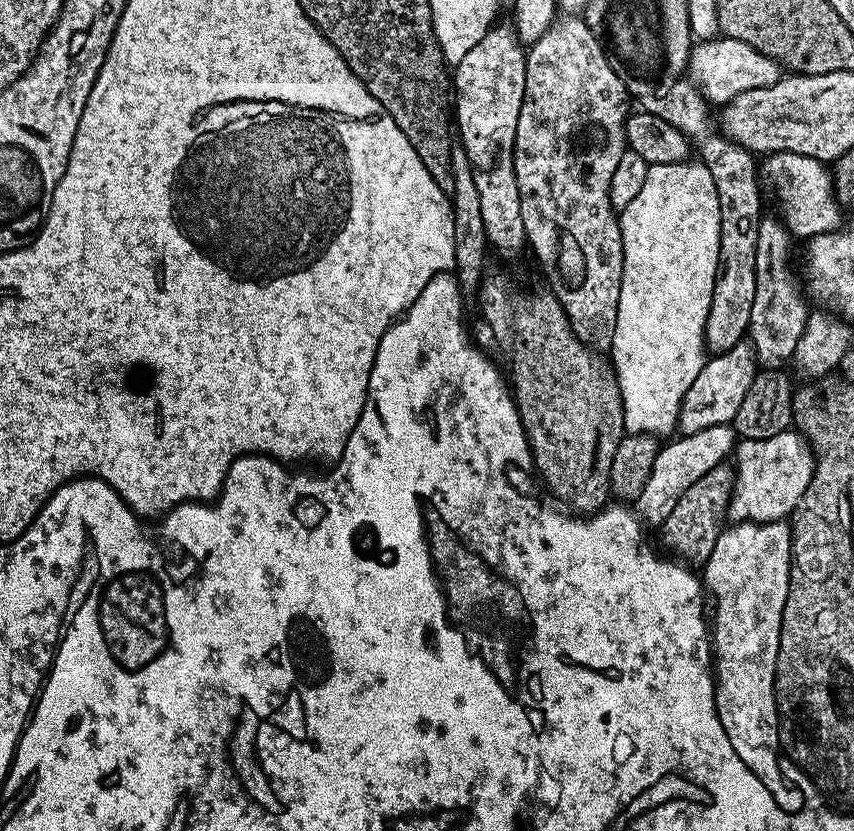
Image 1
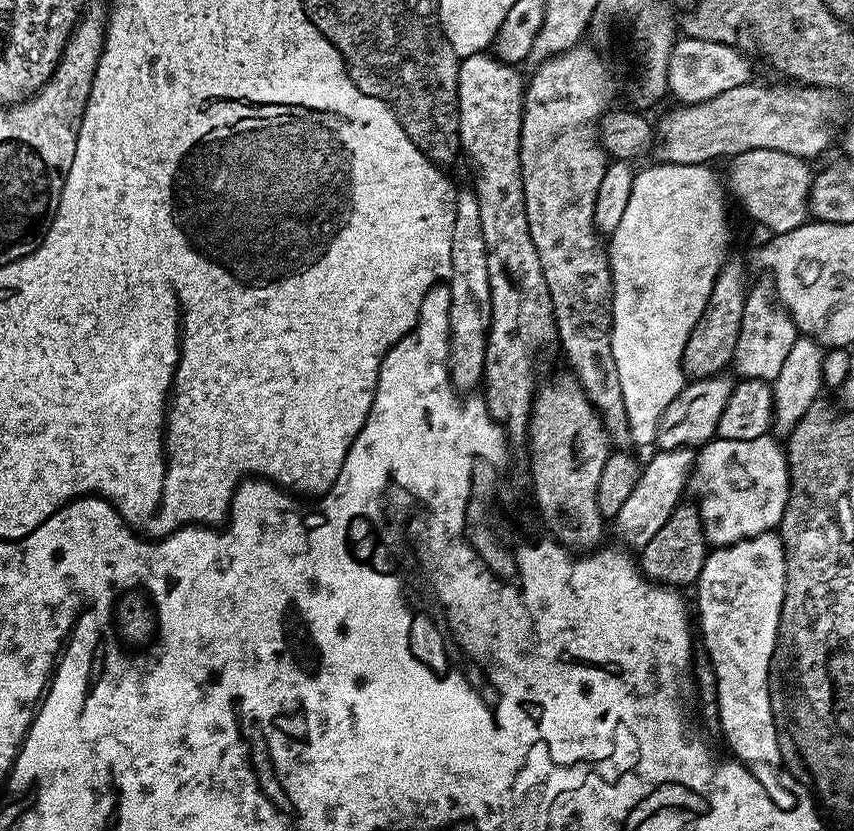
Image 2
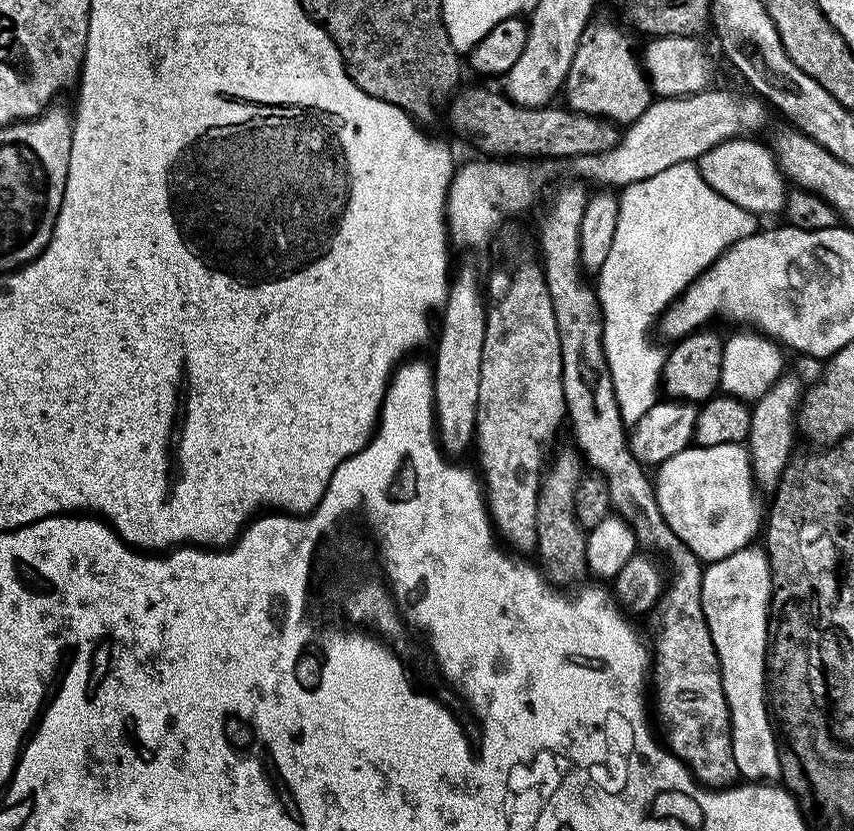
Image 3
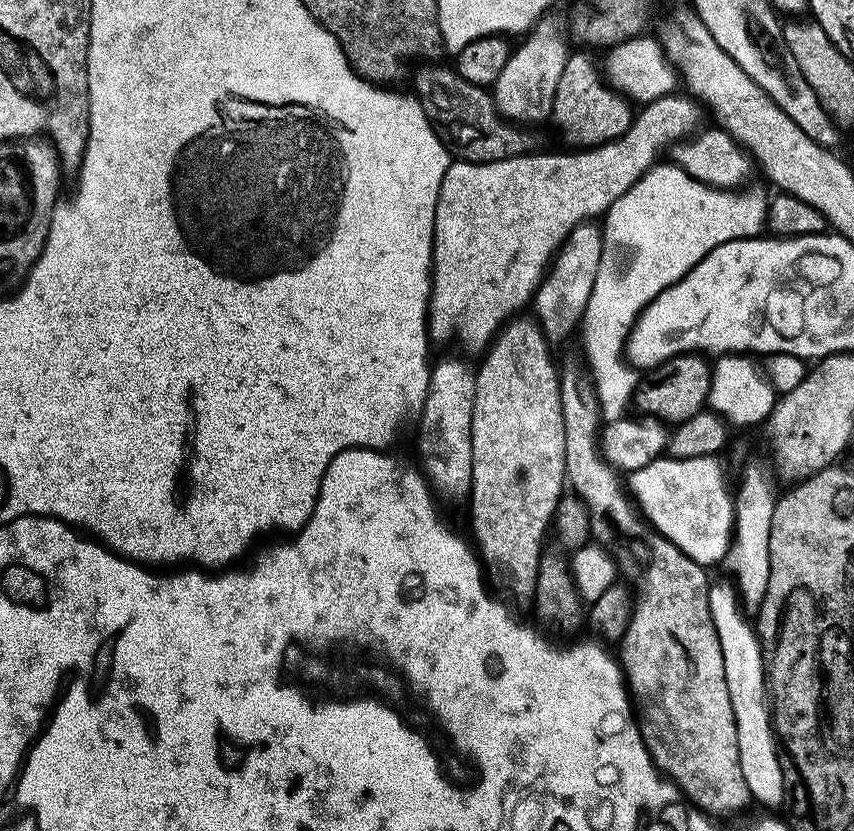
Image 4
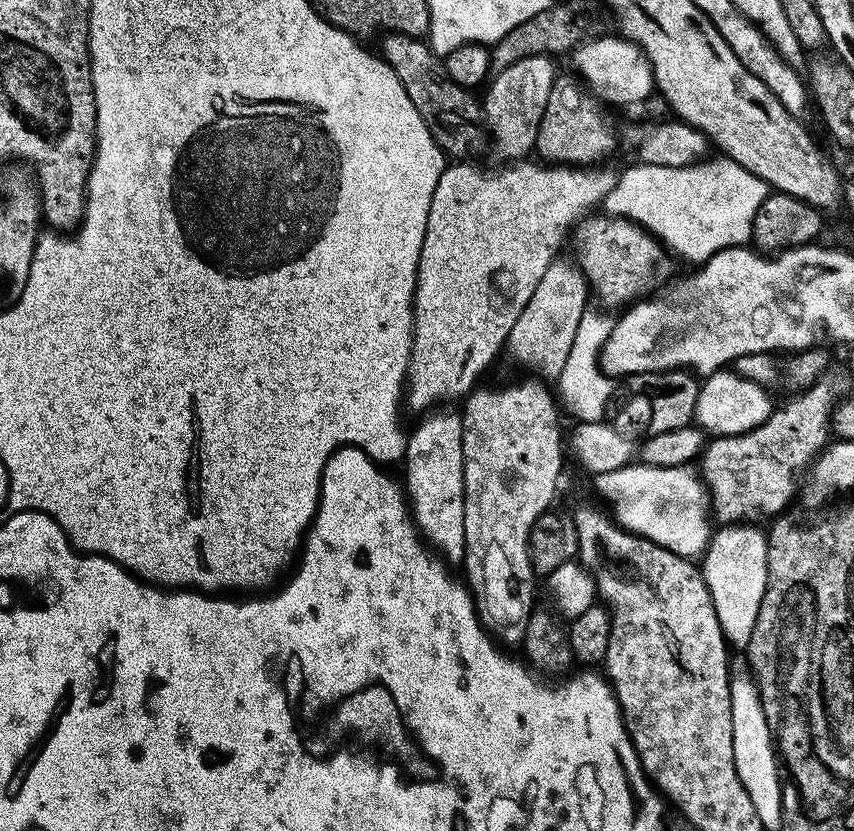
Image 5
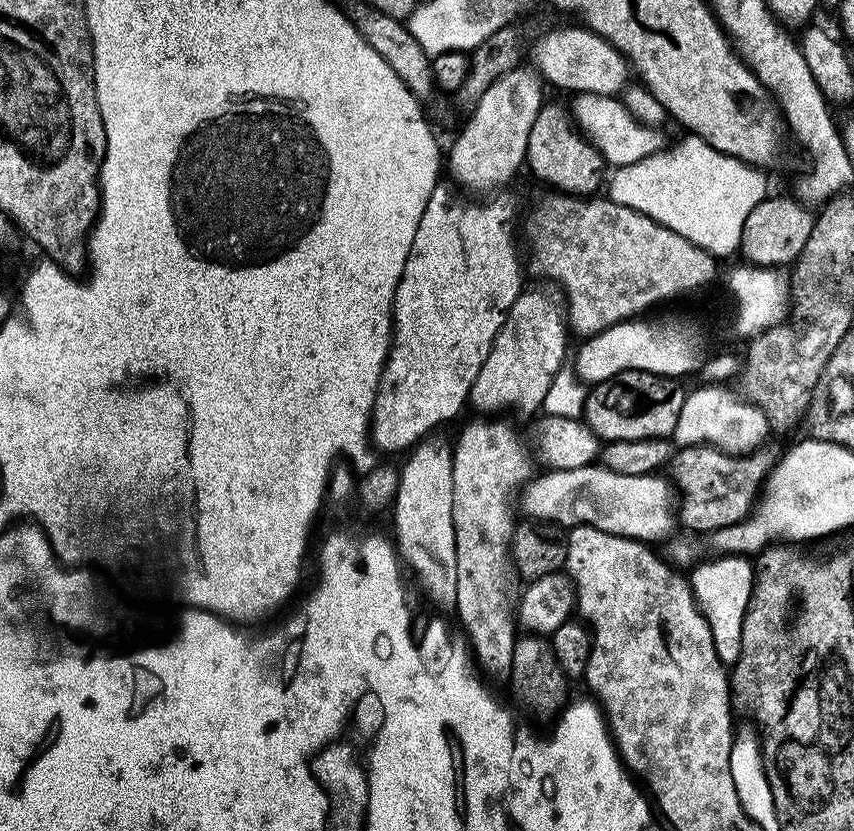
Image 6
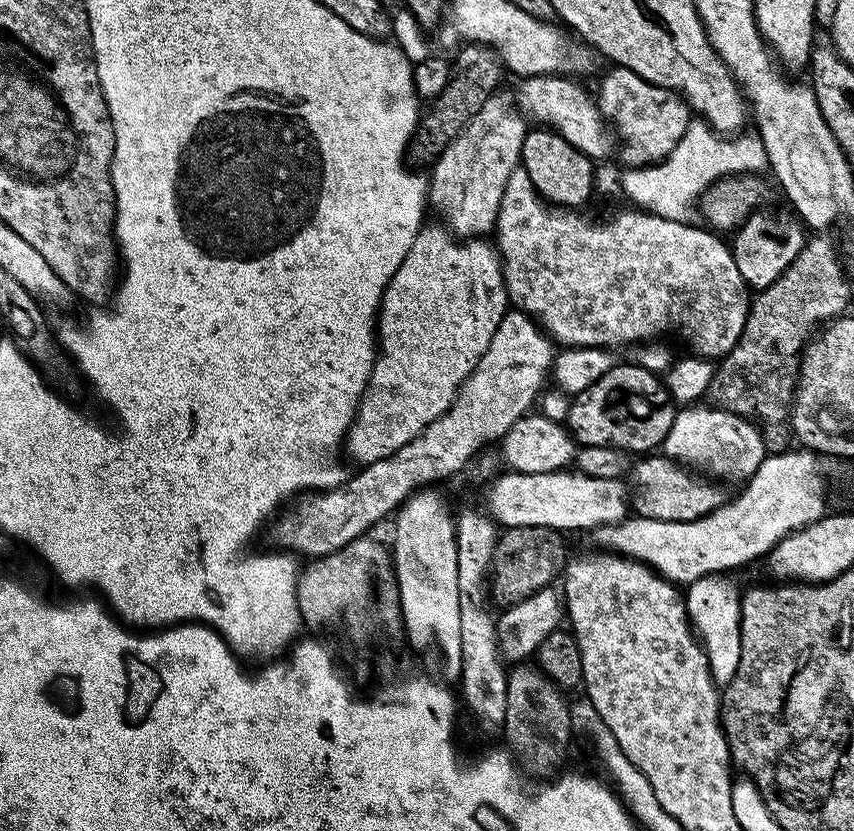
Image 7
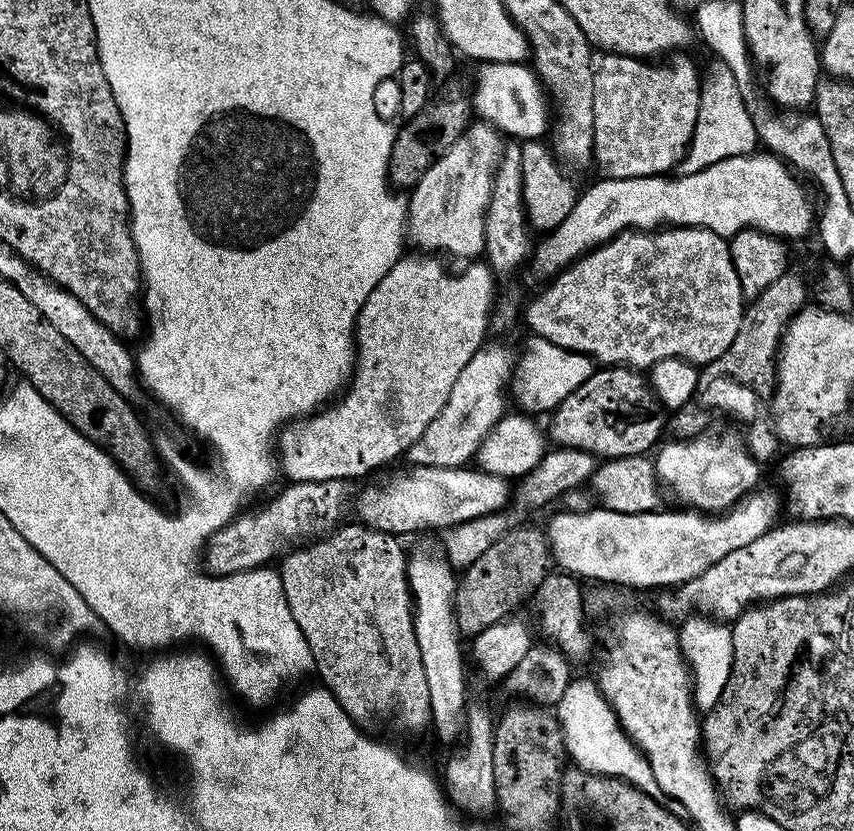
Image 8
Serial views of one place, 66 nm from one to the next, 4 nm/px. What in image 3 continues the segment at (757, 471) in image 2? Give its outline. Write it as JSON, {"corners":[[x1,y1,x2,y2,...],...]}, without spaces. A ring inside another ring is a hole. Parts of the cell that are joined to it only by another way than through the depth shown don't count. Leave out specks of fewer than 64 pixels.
{"corners":[[723,444,722,446,689,446,674,458,666,458,666,462,658,465,654,472,654,493,656,502,664,520,674,530,689,550,701,562,721,560,738,550,749,547,752,538,762,528,762,508,756,497,758,485,752,475,752,464,749,451,744,444]]}

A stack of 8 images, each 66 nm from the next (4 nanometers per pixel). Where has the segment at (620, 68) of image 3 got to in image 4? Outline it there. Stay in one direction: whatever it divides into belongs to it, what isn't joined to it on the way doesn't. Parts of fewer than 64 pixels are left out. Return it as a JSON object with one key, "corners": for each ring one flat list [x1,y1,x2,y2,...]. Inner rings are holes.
{"corners":[[576,50,569,55,558,86,554,90,551,123,556,123,558,131,564,135,565,145,577,149,597,148,618,139,630,130,634,119,634,108,627,96,616,91,602,75,601,65,588,50]]}

